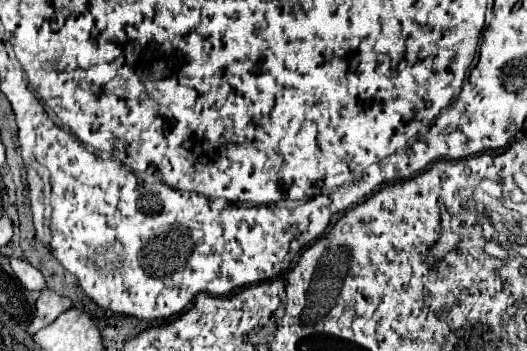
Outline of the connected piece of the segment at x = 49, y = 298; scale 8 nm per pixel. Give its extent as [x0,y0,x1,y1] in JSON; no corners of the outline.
[28,290,72,334]

